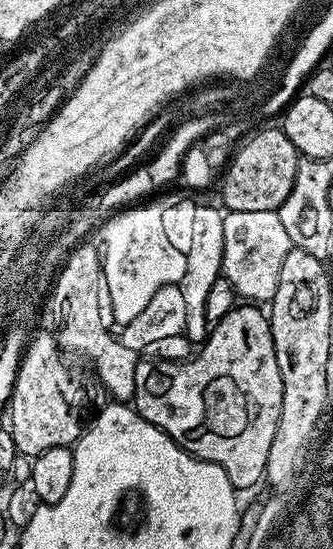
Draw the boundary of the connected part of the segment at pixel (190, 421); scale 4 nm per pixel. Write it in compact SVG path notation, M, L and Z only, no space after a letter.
M253 303L234 304L233 310L210 329L213 330L205 346L182 365L138 360L131 405L138 415L165 432L180 449L187 450L201 461L223 467L234 490L242 491L265 477L267 455L271 451L271 439L277 434L283 403L283 375L279 375L279 359L275 359L275 343L264 308Z

